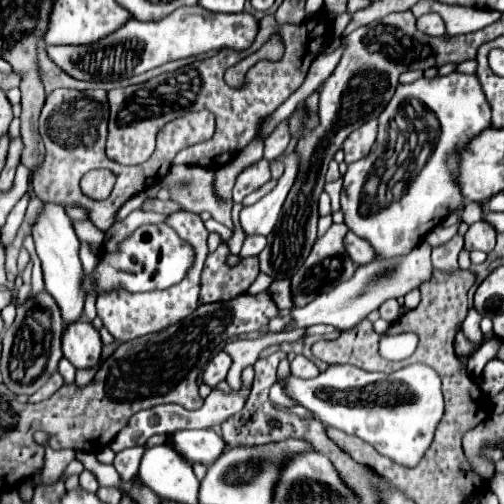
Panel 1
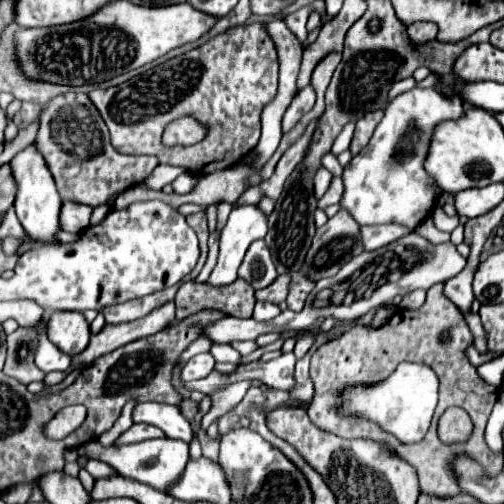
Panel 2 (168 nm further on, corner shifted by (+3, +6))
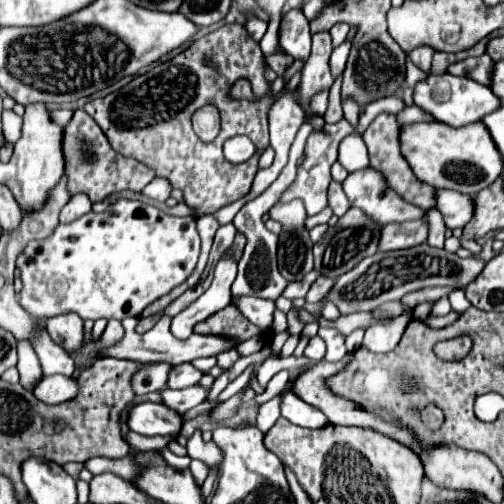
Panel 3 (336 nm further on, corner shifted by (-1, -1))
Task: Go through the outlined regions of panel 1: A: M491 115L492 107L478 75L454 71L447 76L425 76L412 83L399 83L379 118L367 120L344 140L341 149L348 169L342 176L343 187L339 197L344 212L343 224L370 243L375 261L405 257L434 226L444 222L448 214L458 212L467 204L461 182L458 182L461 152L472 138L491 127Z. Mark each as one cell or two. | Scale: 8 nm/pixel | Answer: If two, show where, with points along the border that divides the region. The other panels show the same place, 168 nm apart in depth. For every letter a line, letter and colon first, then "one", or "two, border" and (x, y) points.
A: two, border (377, 119), (376, 135), (368, 153), (348, 164)

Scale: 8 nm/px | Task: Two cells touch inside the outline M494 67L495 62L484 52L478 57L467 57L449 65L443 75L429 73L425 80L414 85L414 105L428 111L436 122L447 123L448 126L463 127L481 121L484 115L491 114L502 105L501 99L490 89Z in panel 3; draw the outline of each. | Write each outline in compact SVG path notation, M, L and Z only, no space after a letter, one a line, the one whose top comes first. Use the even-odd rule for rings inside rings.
M484 52L478 57L467 57L467 59L449 65L447 73L491 86L494 67L495 62L488 53Z
M447 72L443 75L429 73L425 80L414 85L413 98L414 105L419 106L420 110L428 111L436 122L447 123L453 127L463 127L481 121L484 115L491 114L502 105L501 99L493 93L490 86Z

